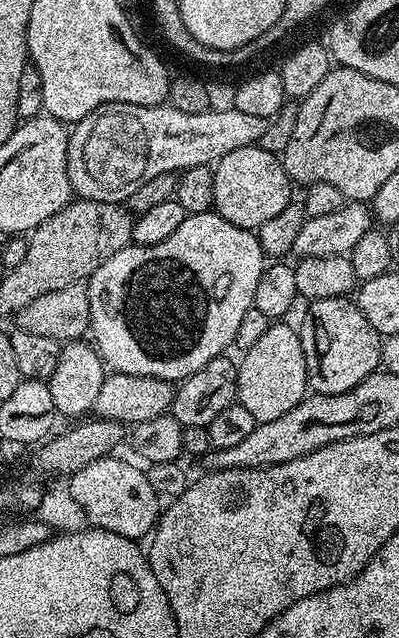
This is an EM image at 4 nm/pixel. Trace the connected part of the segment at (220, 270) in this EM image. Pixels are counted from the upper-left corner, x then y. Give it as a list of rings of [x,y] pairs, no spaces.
[[[215,210],[203,211],[197,215],[185,214],[182,225],[178,225],[178,229],[174,229],[174,233],[170,233],[170,237],[166,237],[166,241],[158,241],[158,245],[146,245],[145,247],[135,245],[123,247],[121,251],[114,253],[106,261],[102,261],[102,265],[98,265],[98,269],[94,269],[94,273],[88,276],[86,286],[90,301],[88,330],[91,342],[99,351],[100,358],[113,372],[121,371],[127,375],[158,377],[169,381],[185,379],[190,373],[202,369],[202,365],[206,365],[206,361],[217,359],[219,355],[225,354],[229,350],[228,346],[231,348],[235,344],[238,324],[242,322],[246,309],[252,307],[254,289],[258,289],[258,281],[262,281],[265,266],[266,256],[260,244],[260,236],[255,230],[230,225],[230,221],[226,221],[221,215],[216,214]]]

